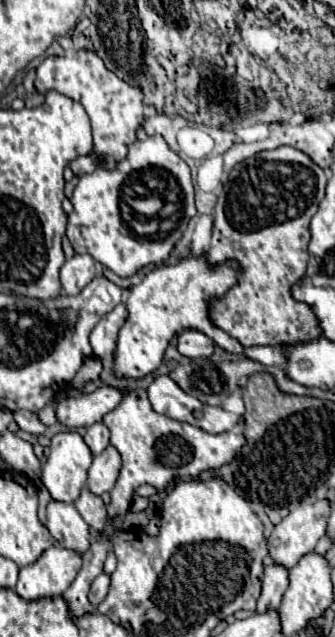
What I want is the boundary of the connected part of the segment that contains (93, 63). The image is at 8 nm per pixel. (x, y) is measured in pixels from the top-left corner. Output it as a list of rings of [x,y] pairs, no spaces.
[[[77,51],[63,57],[47,57],[37,67],[35,87],[39,93],[55,89],[71,97],[73,101],[79,101],[85,107],[87,115],[91,117],[93,151],[89,157],[77,157],[69,165],[77,177],[91,173],[91,169],[95,169],[95,157],[103,157],[103,153],[107,153],[107,157],[115,157],[115,161],[127,155],[127,145],[135,141],[135,131],[143,121],[143,95],[139,93],[139,89],[115,77],[115,73],[111,73],[103,65],[103,61],[95,57],[95,53]]]

